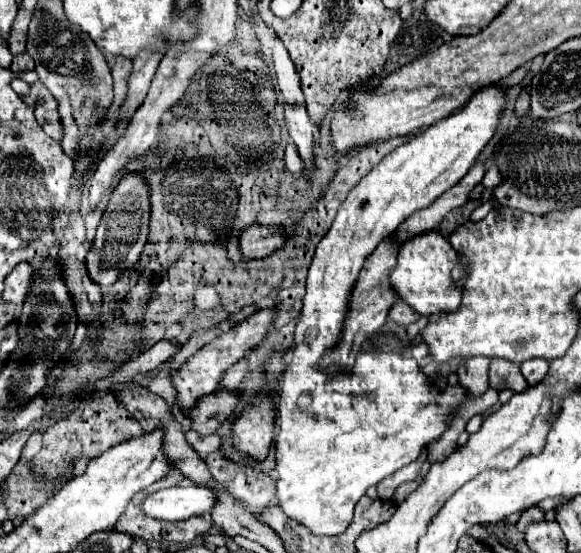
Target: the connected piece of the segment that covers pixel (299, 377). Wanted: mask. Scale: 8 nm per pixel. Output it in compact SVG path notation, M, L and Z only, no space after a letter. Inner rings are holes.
M499 84L481 86L479 90L473 92L473 96L469 98L469 102L467 102L461 110L457 110L457 112L453 112L451 116L447 116L447 118L443 118L443 120L431 124L427 130L423 130L421 134L417 134L417 136L413 136L409 142L405 142L403 146L399 146L399 148L395 148L393 152L389 152L389 154L387 154L367 176L363 176L363 180L349 192L347 200L345 200L345 202L341 204L341 208L337 210L337 216L335 216L335 220L333 220L331 228L329 228L327 234L319 240L319 244L317 244L317 248L315 248L315 256L313 256L313 262L311 262L311 268L309 268L309 276L307 276L307 294L305 294L305 300L303 300L301 318L299 318L299 324L297 324L297 330L295 330L293 366L287 368L287 372L283 374L283 382L279 384L279 390L281 390L281 392L279 392L279 432L277 432L277 436L275 436L275 472L277 472L277 500L279 500L279 506L281 506L281 510L283 510L289 518L297 520L299 524L303 524L305 528L309 528L309 530L315 532L315 534L321 534L321 536L339 536L339 534L343 534L343 532L347 530L347 526L351 524L351 520L353 520L355 504L357 504L359 498L367 492L367 488L369 488L369 486L375 486L375 484L377 484L379 480L383 480L385 476L391 476L395 470L403 468L403 466L407 466L407 464L411 464L411 462L415 462L415 460L419 458L419 454L421 454L421 448L427 446L427 444L431 444L433 440L437 440L437 438L449 428L449 424L447 424L447 420L451 420L449 414L455 414L455 412L459 410L461 402L465 400L465 390L463 390L459 384L457 384L457 386L447 386L447 388L443 390L443 394L439 394L437 386L431 384L431 380L419 370L417 362L415 362L413 358L403 358L403 356L401 356L399 340L397 340L395 336L391 336L391 334L385 334L385 336L379 336L379 338L377 338L379 344L385 344L385 350L383 350L383 352L359 352L359 354L357 354L357 362L355 362L355 366L351 368L349 374L343 372L343 370L337 370L337 368L321 370L321 368L317 366L317 362L319 362L319 358L323 356L323 352L325 352L327 348L331 348L335 342L339 342L343 318L347 316L347 298L351 296L353 284L355 284L355 280L357 280L357 276L359 276L359 272L361 272L361 268L363 268L367 256L377 248L377 244L381 244L391 232L395 232L397 226L399 226L403 220L407 220L413 212L431 206L443 192L447 192L449 188L453 188L453 186L469 172L469 168L477 162L477 156L481 154L481 150L483 150L483 148L487 146L487 142L495 136L499 118L503 116L503 110L505 110L505 106L507 106L507 98L509 98L509 96L507 96L507 88L503 88L503 86L499 86ZM303 394L309 396L311 404L309 404L305 410L299 410L299 398L301 398Z

